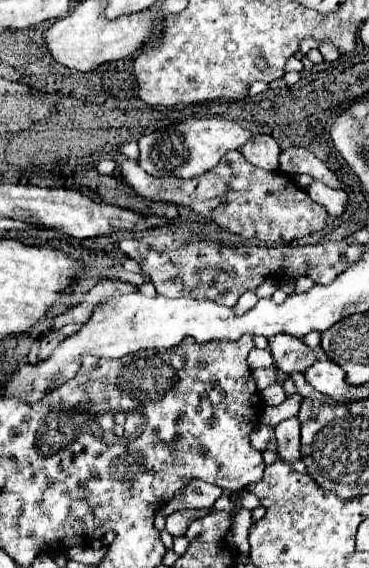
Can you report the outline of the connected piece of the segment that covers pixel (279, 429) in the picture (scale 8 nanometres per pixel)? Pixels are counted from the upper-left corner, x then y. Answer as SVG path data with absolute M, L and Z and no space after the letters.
M293 417L289 421L281 421L275 427L275 437L277 437L277 455L283 461L299 461L301 459L301 443L299 443L299 419Z

